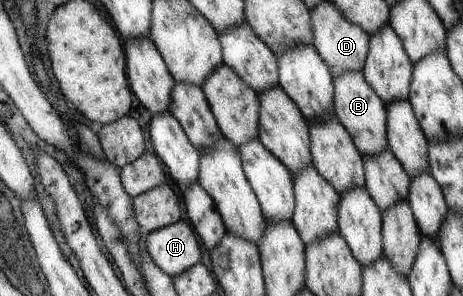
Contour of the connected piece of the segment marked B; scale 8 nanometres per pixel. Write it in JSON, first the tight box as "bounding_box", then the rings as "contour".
{"bounding_box":[333,72,390,156],"contour":[[[347,72],[333,77],[335,85],[335,113],[343,126],[350,132],[355,146],[363,156],[375,156],[390,149],[387,127],[387,104],[380,99],[375,88],[366,80],[363,72]]]}

